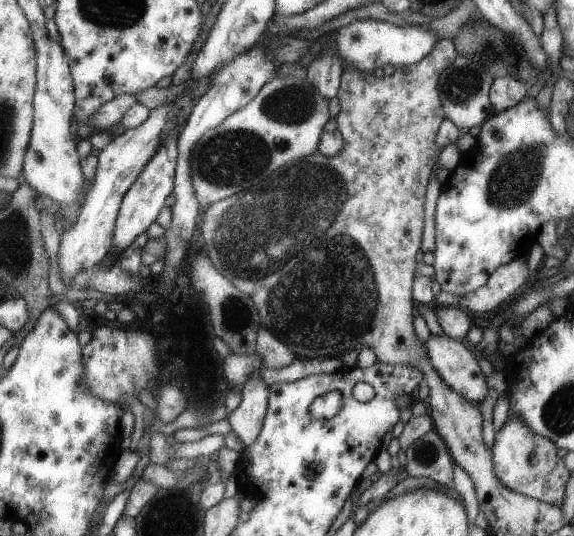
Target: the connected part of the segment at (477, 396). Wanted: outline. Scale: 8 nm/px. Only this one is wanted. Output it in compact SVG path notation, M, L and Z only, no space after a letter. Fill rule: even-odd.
M429 334L424 347L431 366L444 384L476 406L482 402L486 396L485 376L465 342L450 339L444 334Z

